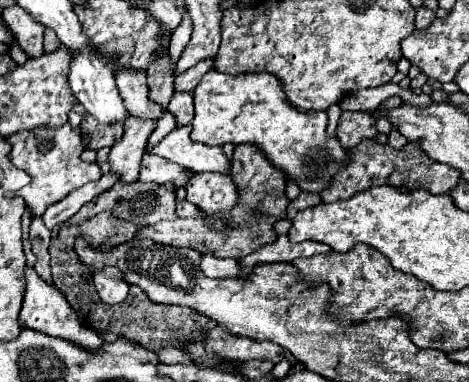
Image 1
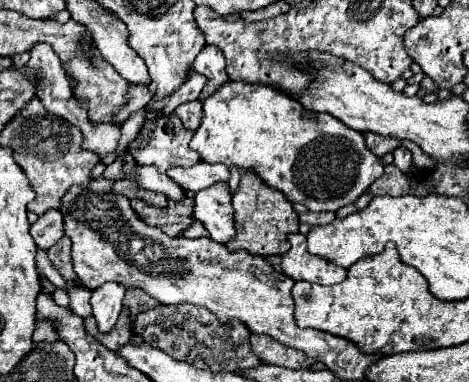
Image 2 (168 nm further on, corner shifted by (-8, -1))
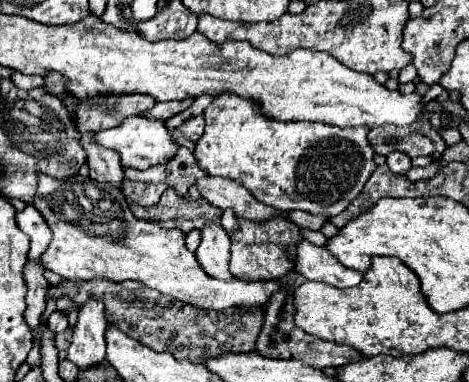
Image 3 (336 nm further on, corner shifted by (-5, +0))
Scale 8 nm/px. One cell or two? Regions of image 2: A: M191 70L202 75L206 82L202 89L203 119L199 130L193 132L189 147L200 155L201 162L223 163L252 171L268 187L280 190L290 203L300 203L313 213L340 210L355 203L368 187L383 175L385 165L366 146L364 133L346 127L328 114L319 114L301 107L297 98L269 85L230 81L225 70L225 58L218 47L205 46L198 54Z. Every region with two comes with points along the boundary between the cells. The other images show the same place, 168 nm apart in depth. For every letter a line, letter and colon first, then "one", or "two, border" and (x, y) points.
A: two, border (229, 80), (213, 93), (205, 95)

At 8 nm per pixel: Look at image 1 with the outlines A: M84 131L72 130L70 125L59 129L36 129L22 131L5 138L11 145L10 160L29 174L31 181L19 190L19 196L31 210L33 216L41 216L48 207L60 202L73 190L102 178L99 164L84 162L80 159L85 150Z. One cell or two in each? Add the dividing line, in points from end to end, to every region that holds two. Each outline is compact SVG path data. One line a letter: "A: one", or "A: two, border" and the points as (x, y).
A: one

